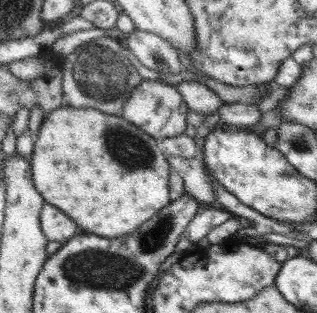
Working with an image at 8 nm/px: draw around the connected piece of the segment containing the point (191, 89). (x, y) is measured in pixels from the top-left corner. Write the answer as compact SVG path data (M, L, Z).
M185 80L175 89L182 95L189 111L196 111L202 115L216 112L216 109L224 104L216 93L195 80Z

